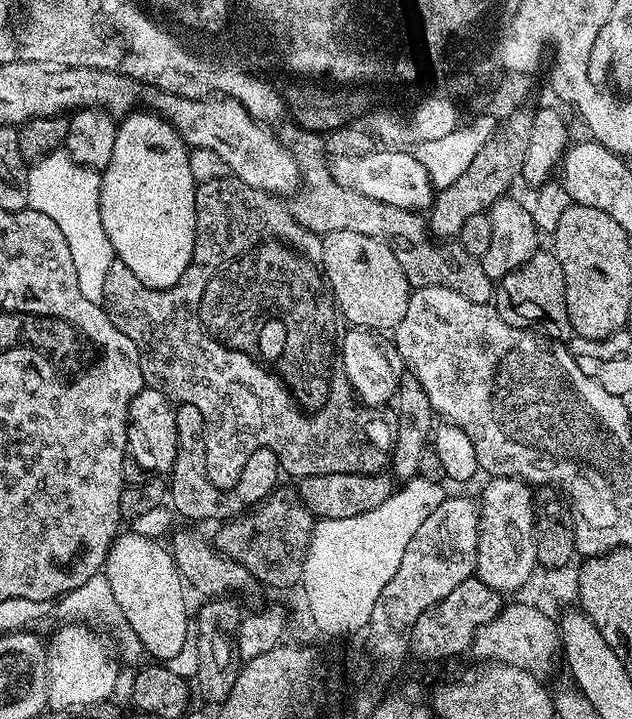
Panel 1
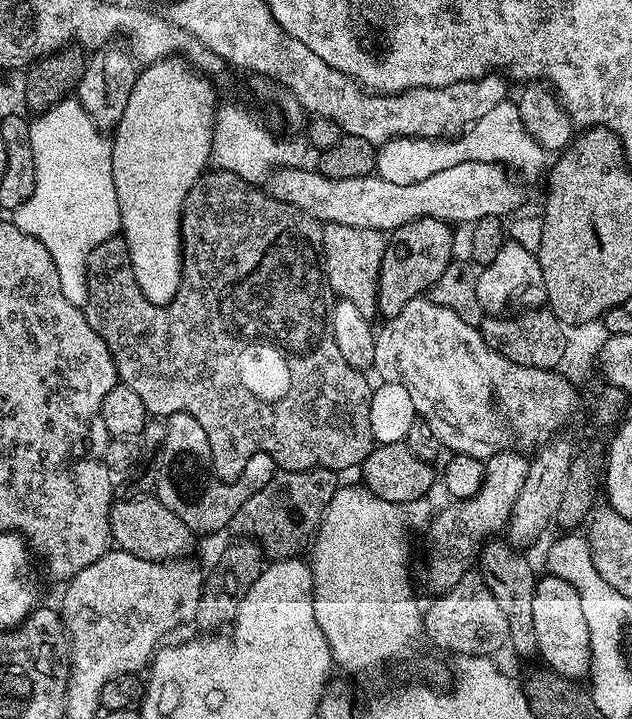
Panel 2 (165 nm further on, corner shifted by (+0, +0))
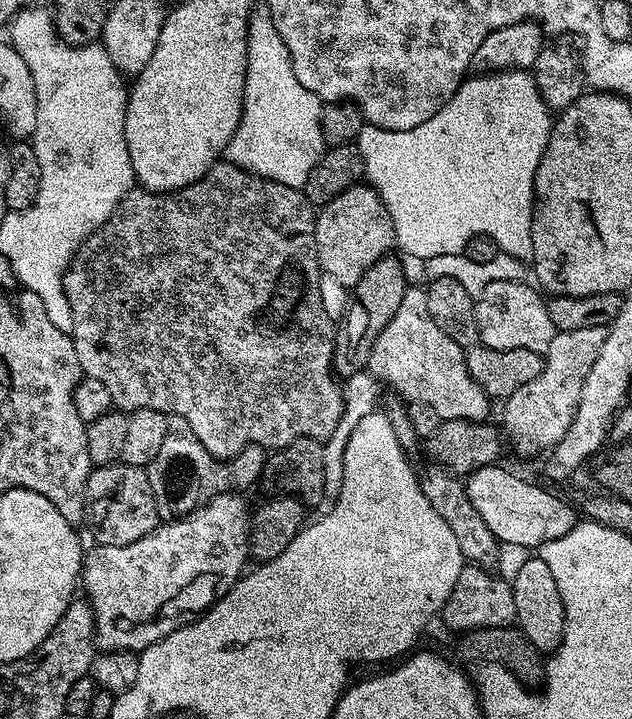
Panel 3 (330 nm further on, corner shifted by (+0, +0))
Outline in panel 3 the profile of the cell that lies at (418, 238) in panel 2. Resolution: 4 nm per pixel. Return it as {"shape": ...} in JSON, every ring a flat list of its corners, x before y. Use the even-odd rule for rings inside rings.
{"shape":[[392,254,383,256,374,266,370,266,370,270,366,270,366,274,362,274,357,284,351,285,348,308,336,329,336,349,332,355,337,377,347,378,368,368,368,359,374,350,378,334,386,330,386,322,394,318,394,313,402,302,406,287,404,268,394,257]]}

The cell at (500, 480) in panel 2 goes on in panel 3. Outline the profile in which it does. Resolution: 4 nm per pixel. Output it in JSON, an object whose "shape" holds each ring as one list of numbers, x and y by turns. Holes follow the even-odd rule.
{"shape":[[602,326,557,332,554,342,550,342,547,352,543,353,542,374,526,382,526,386,518,386,518,390,514,390,514,394,510,394,503,401,502,428,506,433,507,443,518,455,536,456,539,452,547,453,556,447,562,434,570,430,578,398,582,398,586,374,590,374,590,366,594,366,594,358,598,358,602,342,606,342,606,329]]}

